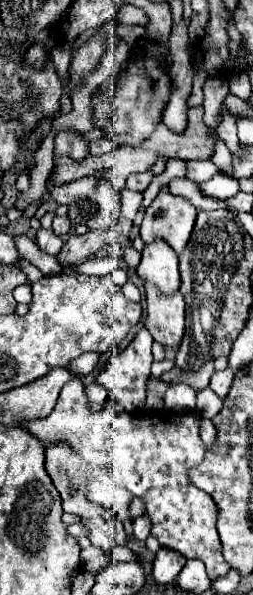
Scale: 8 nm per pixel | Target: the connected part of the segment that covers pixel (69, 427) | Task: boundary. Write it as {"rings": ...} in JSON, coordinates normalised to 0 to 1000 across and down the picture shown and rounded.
{"rings":[[[289,637],[233,661],[233,674],[194,701],[99,708],[91,718],[178,748],[265,748],[344,775],[423,775],[423,761],[455,761],[462,795],[494,822],[573,845],[573,866],[597,872],[597,899],[621,903],[636,919],[692,923],[731,939],[802,943],[818,966],[858,973],[905,960],[850,889],[858,849],[834,832],[779,822],[747,805],[747,788],[802,778],[818,761],[787,734],[787,708],[794,697],[779,691],[723,697],[715,691],[644,687],[526,697],[407,687],[368,694],[344,687],[320,637]]]}

